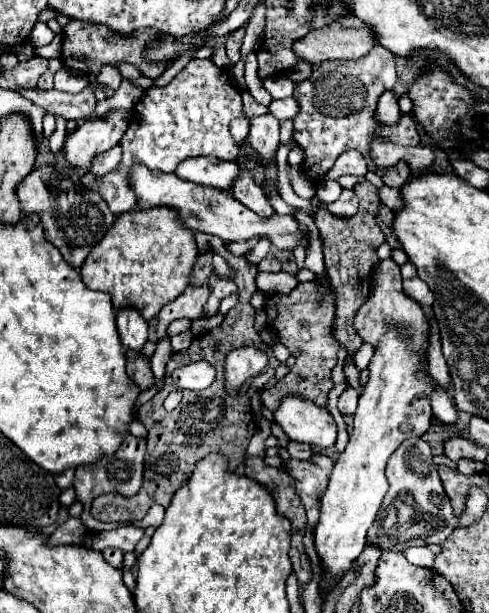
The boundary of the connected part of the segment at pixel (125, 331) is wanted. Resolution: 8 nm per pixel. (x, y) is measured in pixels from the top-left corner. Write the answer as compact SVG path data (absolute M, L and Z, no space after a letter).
M127 307L117 311L117 329L125 349L141 351L147 341L147 321L141 317L139 309Z

